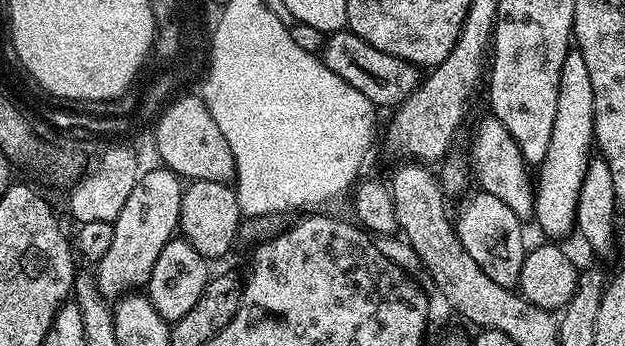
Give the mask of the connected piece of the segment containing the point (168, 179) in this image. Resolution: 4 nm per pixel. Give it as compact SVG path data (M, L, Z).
M163 165L138 176L136 188L132 188L124 208L120 208L120 216L113 222L112 245L96 263L98 287L106 299L117 300L149 282L152 264L156 264L164 244L168 244L178 230L183 189L183 179Z

